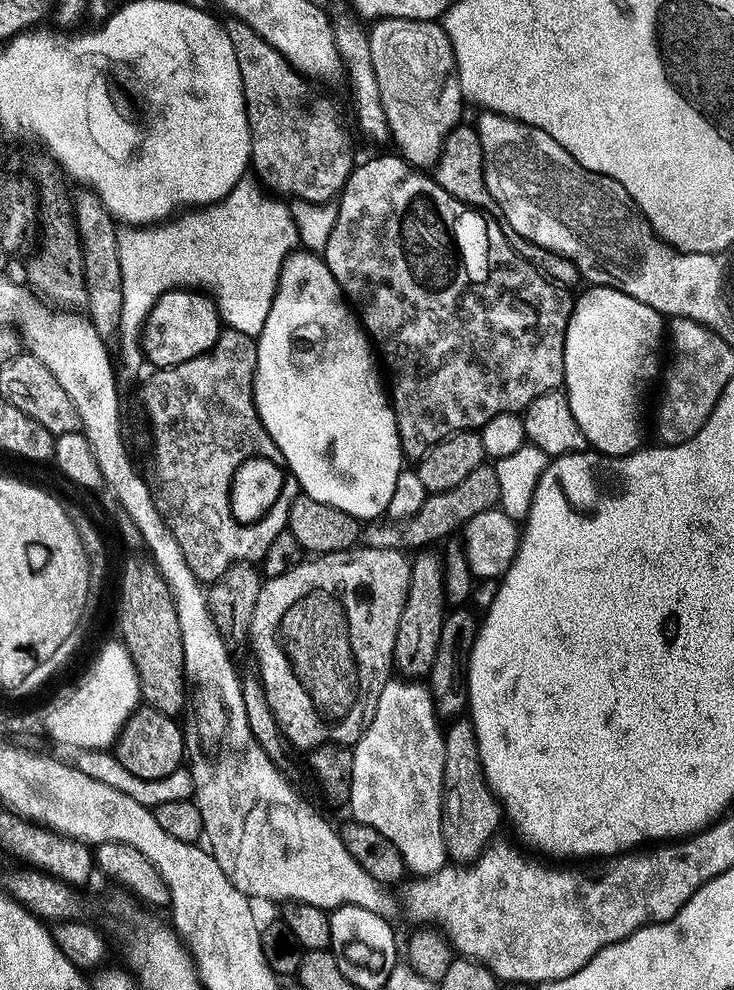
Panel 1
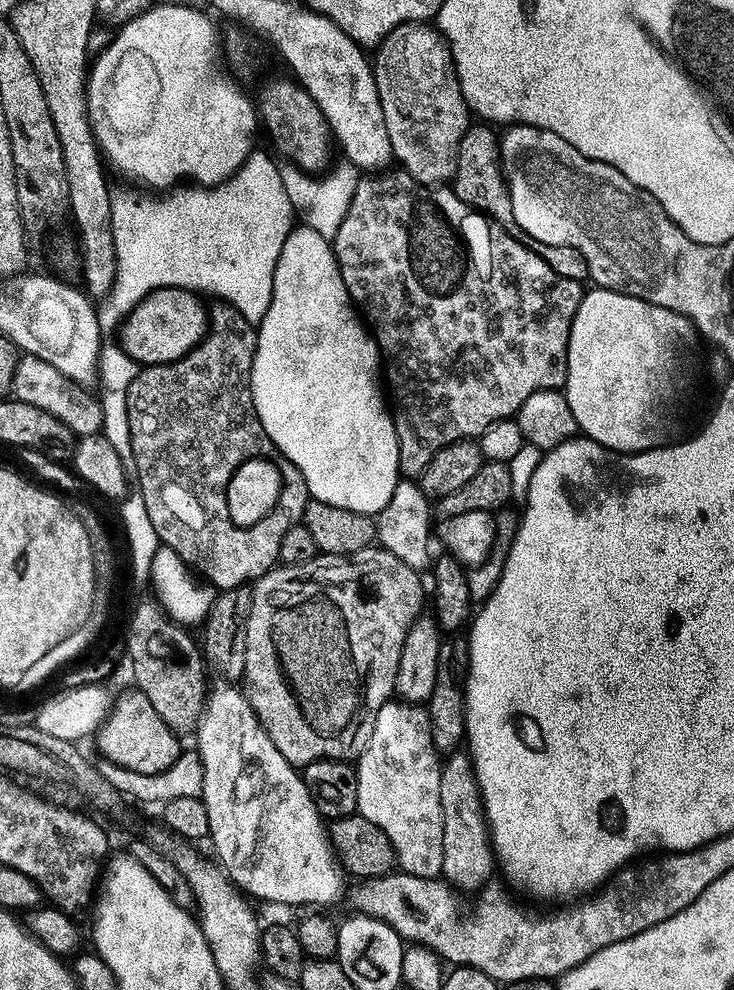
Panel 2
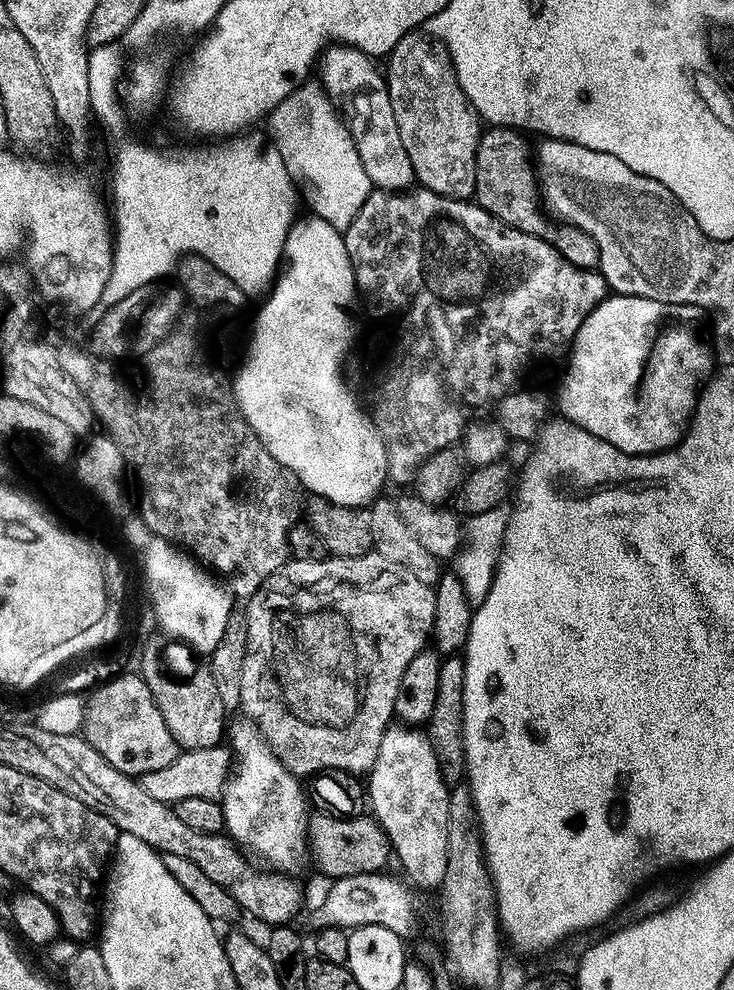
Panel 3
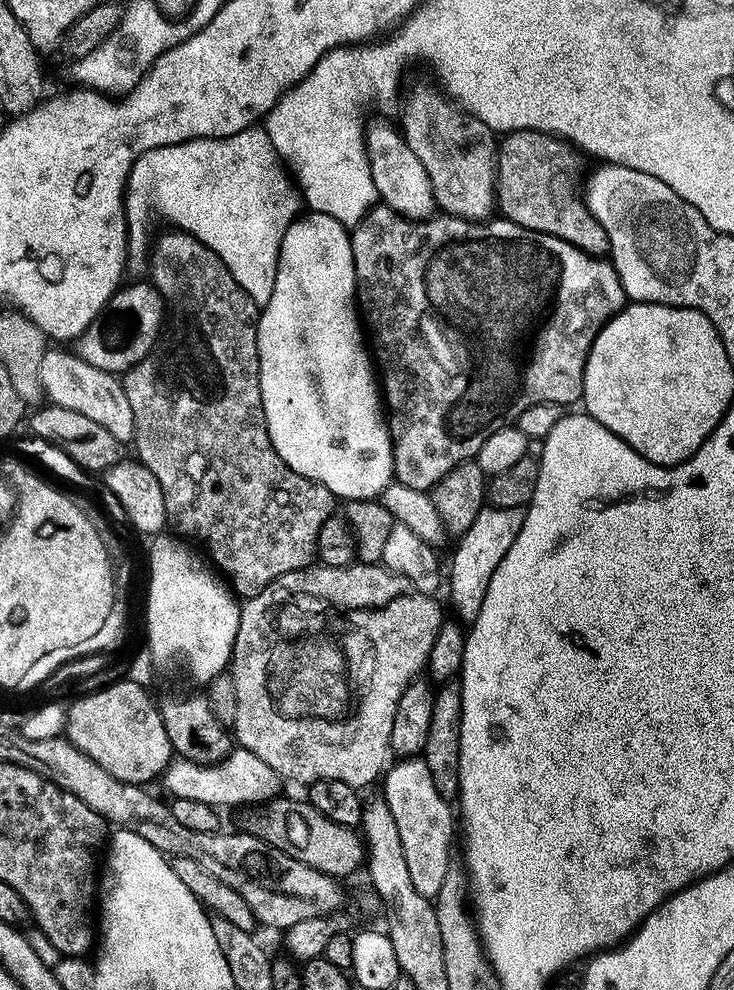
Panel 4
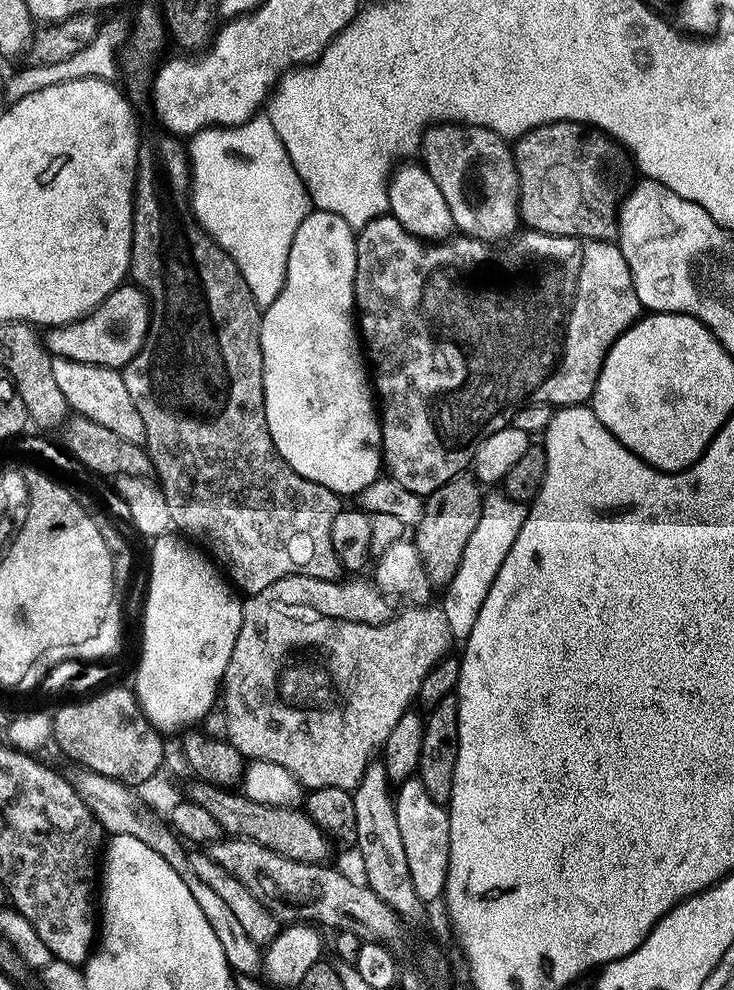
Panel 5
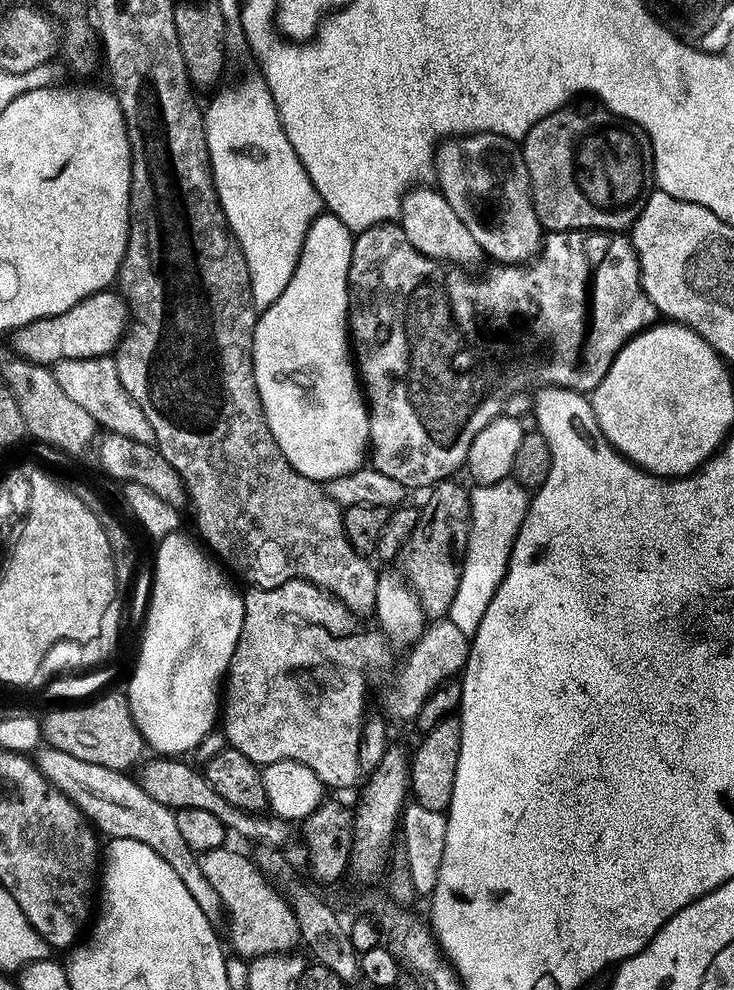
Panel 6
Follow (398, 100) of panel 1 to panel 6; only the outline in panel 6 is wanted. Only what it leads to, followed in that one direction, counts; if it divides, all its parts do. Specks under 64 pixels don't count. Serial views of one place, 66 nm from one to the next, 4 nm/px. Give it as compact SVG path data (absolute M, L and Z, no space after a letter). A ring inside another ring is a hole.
M474 132L471 136L454 136L440 141L436 150L434 165L434 184L458 218L474 234L481 253L485 257L493 256L500 264L523 264L532 259L542 247L542 229L540 219L534 210L530 178L526 170L524 153L517 141L508 140L493 132Z

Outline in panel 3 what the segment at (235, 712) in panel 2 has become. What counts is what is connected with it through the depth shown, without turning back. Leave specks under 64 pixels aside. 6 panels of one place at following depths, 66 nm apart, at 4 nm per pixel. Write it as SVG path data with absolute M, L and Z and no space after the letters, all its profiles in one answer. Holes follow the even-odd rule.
M240 718L236 725L231 725L230 752L234 763L230 768L230 775L224 785L218 803L224 815L223 831L237 848L243 850L249 857L255 858L261 865L271 871L281 874L297 874L310 860L308 851L308 817L310 808L304 805L304 792L300 789L301 781L288 772L276 755L268 748L268 744L260 736L251 720Z

